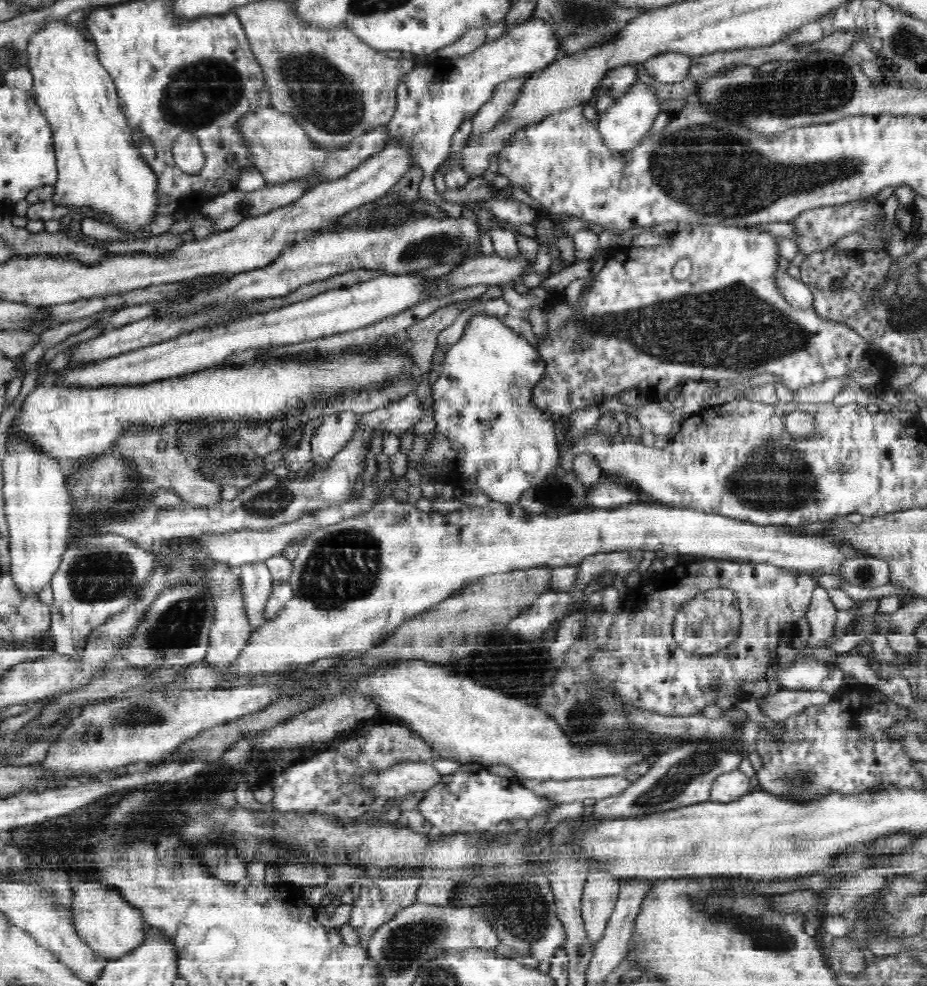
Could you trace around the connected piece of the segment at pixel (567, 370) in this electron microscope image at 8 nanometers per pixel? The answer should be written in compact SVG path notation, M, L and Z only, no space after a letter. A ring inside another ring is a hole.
M683 224L682 227L673 234L670 241L653 247L633 247L628 254L614 252L606 256L606 262L603 268L598 271L589 290L582 291L578 297L579 304L570 310L563 294L546 304L546 315L548 323L548 332L543 339L538 338L537 352L542 361L546 363L545 375L538 382L533 391L533 404L536 407L544 409L550 413L559 413L570 415L580 408L599 405L608 397L616 397L622 390L628 388L636 389L639 396L646 402L656 403L665 400L666 393L675 386L681 387L686 380L706 380L710 382L724 381L728 378L751 378L759 374L774 374L780 377L778 382L784 384L791 392L796 392L802 387L820 382L822 379L834 377L848 377L851 370L860 372L870 372L880 376L880 382L888 385L890 375L894 371L894 365L890 361L882 360L876 351L872 351L867 340L861 337L854 329L834 320L820 318L814 308L810 310L796 310L784 297L778 292L774 274L778 270L778 245L776 245L776 236L764 230L750 230L750 227L723 226L722 224ZM683 257L688 257L692 263L691 273L685 280L677 280L672 275L672 268L676 261Z

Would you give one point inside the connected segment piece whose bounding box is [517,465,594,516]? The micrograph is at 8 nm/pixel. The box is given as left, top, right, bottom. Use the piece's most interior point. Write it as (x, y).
(561, 493)

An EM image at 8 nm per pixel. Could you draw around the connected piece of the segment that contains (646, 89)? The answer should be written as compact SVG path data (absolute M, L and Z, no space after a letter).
M636 83L604 113L600 113L597 121L600 137L612 154L632 151L652 131L654 120L660 114L658 95L654 93L652 84Z

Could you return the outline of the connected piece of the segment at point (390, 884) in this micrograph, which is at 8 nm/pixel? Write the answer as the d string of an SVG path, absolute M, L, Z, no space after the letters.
M396 871L392 877L363 879L357 886L356 897L352 904L352 914L348 920L348 925L352 925L358 931L358 937L360 937L358 944L366 946L376 927L389 921L401 908L416 903L416 893L423 882L422 877L402 873L402 871Z

